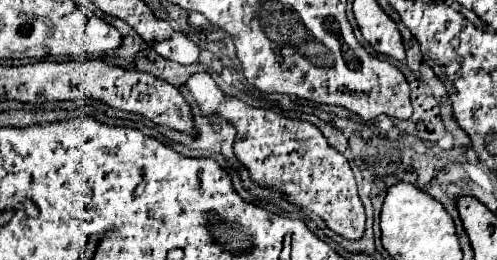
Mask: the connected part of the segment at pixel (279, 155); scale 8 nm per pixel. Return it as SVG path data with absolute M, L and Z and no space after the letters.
M210 74L190 76L186 88L192 92L204 114L216 112L234 124L234 154L258 186L282 192L290 204L312 210L332 232L346 240L360 240L364 236L366 212L356 192L352 168L348 160L326 142L314 124L290 120L270 109L252 107L238 98L228 98L214 84Z

